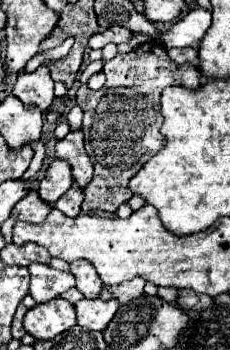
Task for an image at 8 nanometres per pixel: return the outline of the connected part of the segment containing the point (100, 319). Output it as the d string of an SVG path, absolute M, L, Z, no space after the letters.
M80 299L74 307L78 315L78 325L94 331L104 331L106 325L112 321L114 313L118 311L120 303L118 299Z

